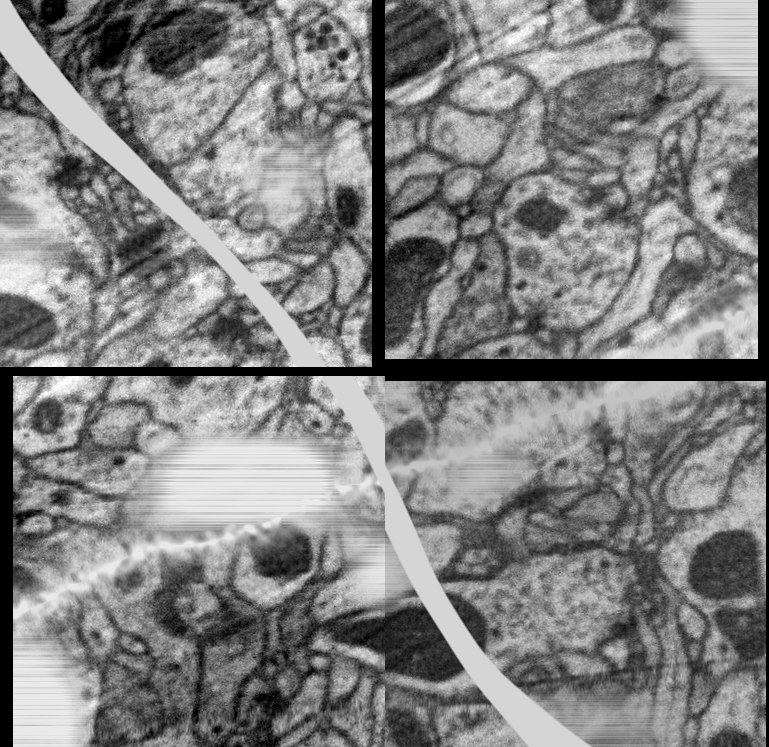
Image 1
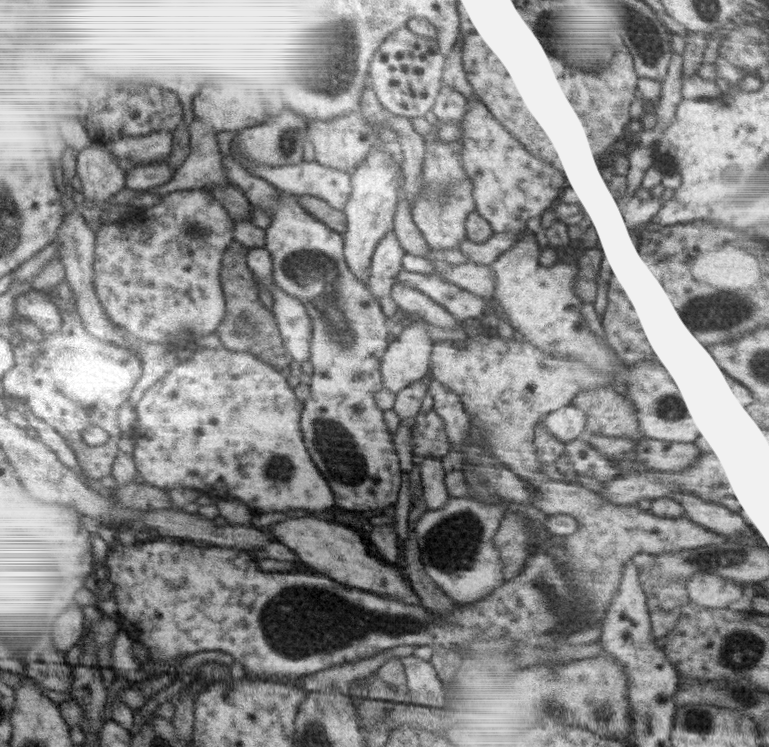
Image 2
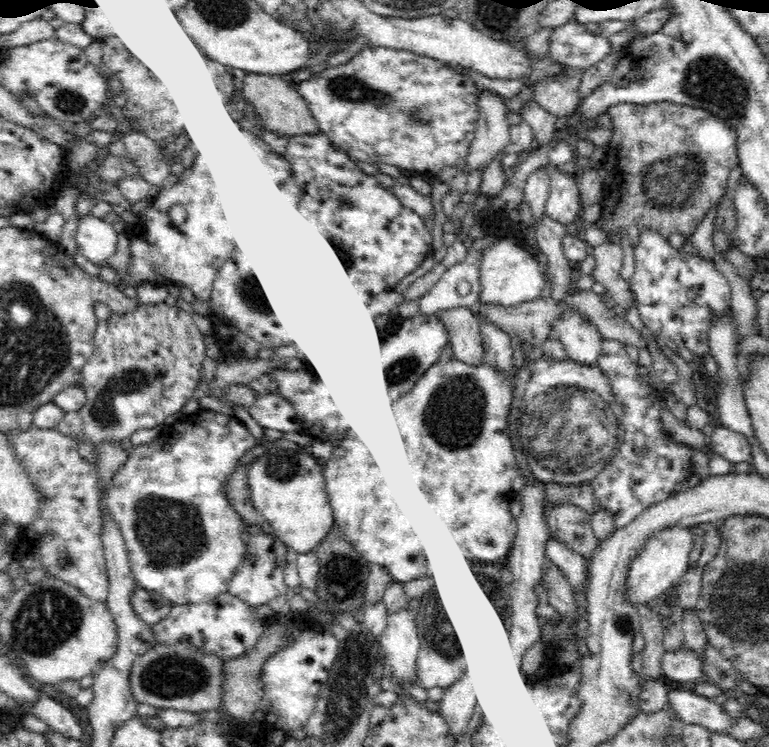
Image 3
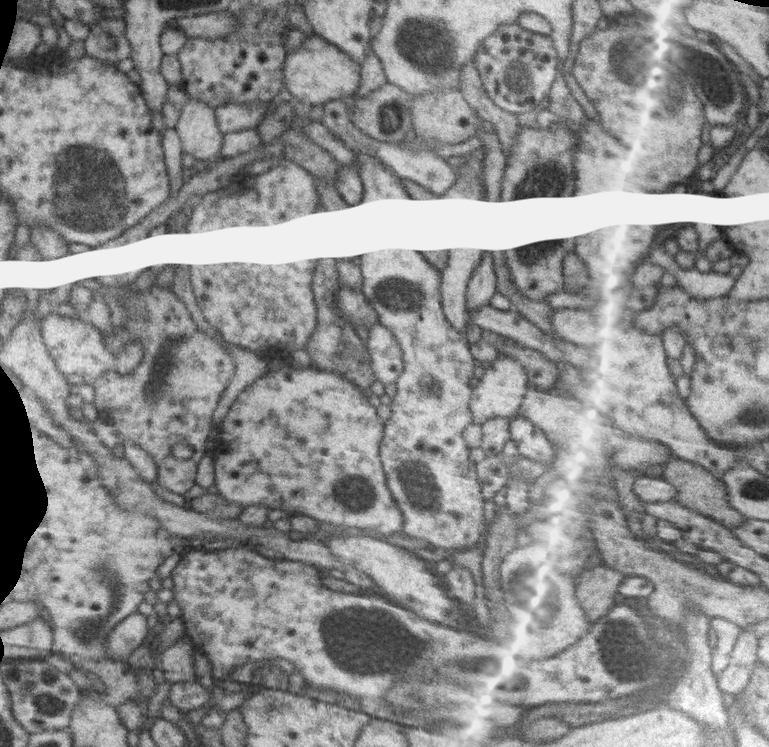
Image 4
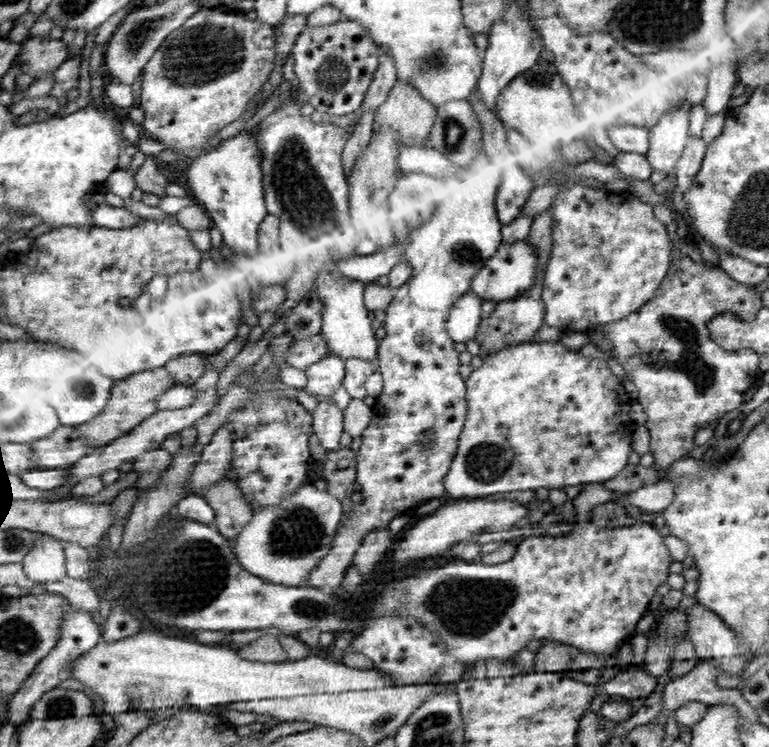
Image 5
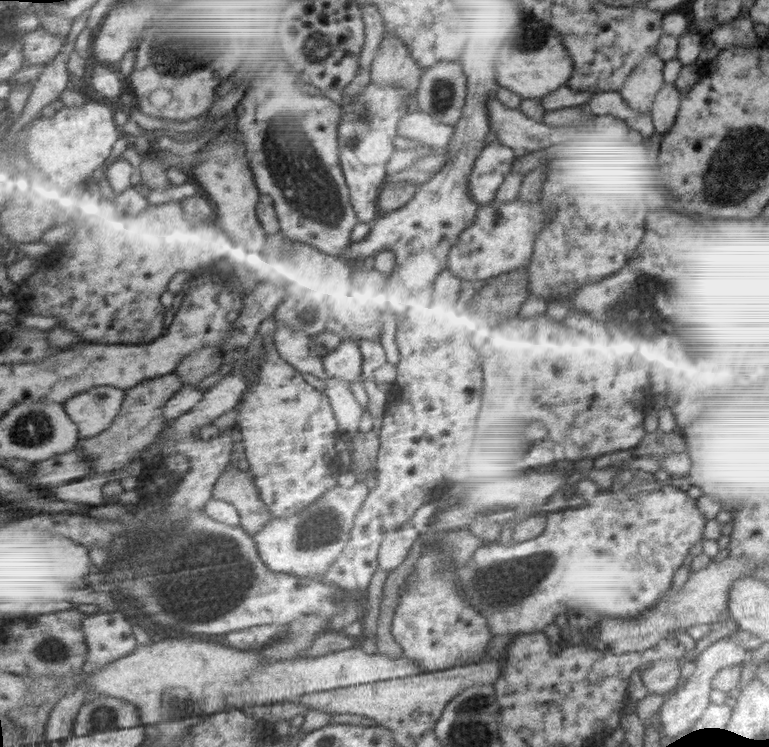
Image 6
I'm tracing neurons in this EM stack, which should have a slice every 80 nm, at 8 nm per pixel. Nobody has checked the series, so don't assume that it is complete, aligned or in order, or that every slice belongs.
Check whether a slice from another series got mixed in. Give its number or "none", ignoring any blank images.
3

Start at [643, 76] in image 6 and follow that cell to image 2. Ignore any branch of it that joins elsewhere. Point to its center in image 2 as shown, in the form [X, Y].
[102, 179]

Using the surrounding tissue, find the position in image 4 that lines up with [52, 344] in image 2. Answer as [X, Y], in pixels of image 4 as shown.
[148, 347]

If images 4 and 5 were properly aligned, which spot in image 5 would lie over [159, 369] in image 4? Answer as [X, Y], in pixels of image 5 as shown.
[692, 346]

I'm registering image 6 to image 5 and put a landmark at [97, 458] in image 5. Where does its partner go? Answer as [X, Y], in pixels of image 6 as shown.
[118, 466]

